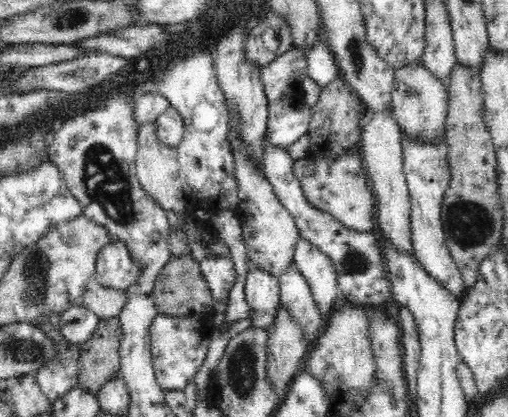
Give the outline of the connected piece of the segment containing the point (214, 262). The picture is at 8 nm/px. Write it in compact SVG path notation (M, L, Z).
M211 254L199 261L199 264L213 299L226 302L237 277L232 258Z

